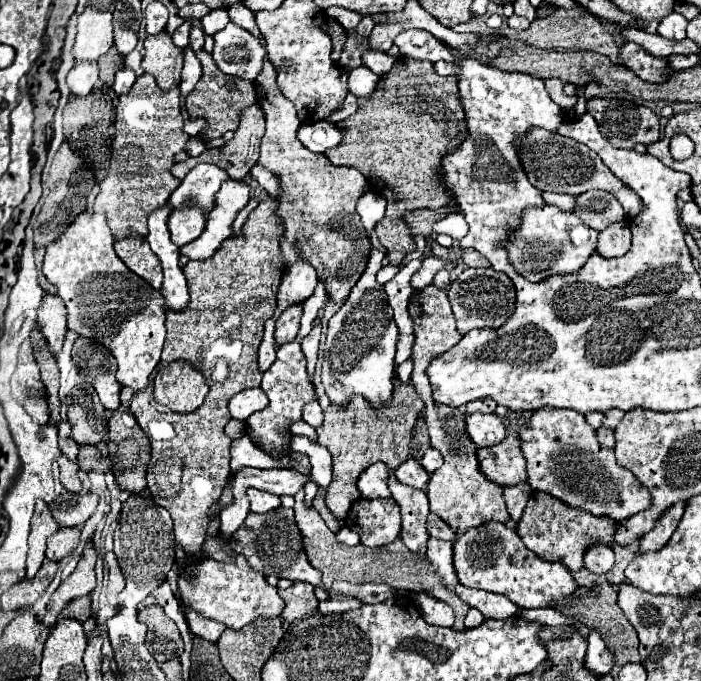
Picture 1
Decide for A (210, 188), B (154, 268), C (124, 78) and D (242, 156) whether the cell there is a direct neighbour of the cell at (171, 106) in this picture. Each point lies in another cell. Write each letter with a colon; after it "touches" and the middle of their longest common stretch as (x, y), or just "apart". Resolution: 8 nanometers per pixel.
A: touches (173, 192)
B: touches (130, 236)
C: touches (129, 89)
D: touches (173, 173)

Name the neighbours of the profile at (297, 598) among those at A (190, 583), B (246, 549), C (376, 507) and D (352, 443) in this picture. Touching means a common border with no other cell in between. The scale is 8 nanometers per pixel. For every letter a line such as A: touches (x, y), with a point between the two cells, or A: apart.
A: touches (282, 602)
B: touches (304, 582)
C: apart
D: apart

